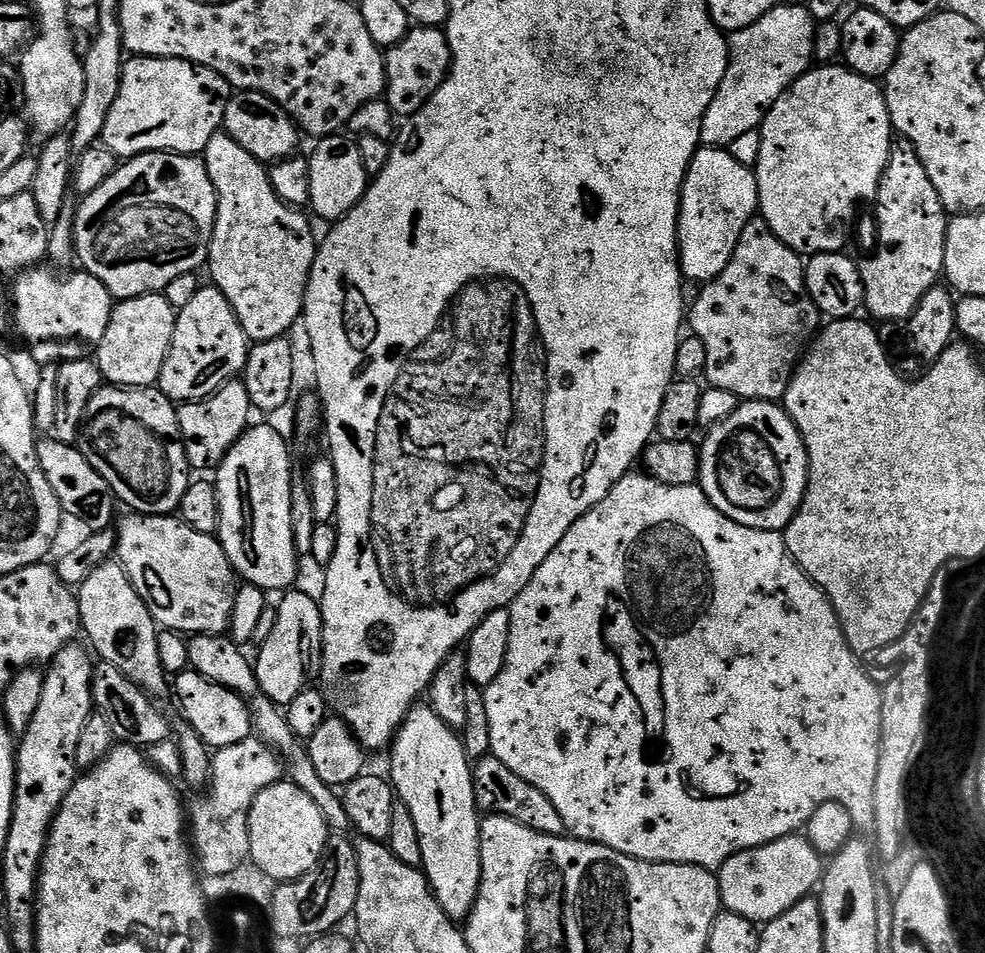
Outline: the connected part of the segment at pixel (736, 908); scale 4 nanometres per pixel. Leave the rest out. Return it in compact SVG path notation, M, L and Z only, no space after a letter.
M807 835L784 836L780 840L763 844L760 848L751 848L745 852L734 854L725 864L720 865L718 869L720 903L727 911L736 912L742 918L763 926L768 921L786 914L786 910L790 910L790 906L794 906L798 901L809 899L817 891L825 867L825 861L820 853L814 850L814 846L808 841Z

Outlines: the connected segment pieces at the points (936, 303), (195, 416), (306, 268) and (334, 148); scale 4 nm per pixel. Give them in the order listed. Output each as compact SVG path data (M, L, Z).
M944 286L931 288L912 316L899 326L885 328L888 329L883 329L882 332L884 347L892 363L896 365L897 372L905 378L919 377L925 369L933 368L940 361L941 354L957 335L956 300L953 293Z
M240 378L228 381L206 398L181 403L178 408L180 439L184 441L189 469L196 471L197 468L200 471L197 473L208 474L219 468L226 454L248 431L251 416L254 416L254 409L250 394L246 394L246 386Z
M221 130L214 134L214 138L210 138L210 142L204 147L202 159L206 170L210 174L210 182L216 187L216 225L214 226L214 234L212 235L212 245L208 251L208 262L206 272L212 275L211 283L217 288L223 296L230 302L230 306L234 310L234 314L238 318L238 322L242 326L242 330L248 335L249 341L257 340L273 340L279 336L287 337L288 331L292 327L297 327L298 321L301 319L304 310L304 295L308 289L308 279L310 278L310 270L312 263L316 257L318 247L318 236L312 233L312 224L303 216L303 211L297 210L295 207L289 206L278 198L278 194L272 185L272 177L269 169L265 167L261 161L255 160L251 154L244 149L234 137L228 135L227 132Z
M344 135L323 137L308 160L310 178L308 204L322 219L328 220L327 222L341 220L352 207L359 204L370 183L368 171L362 162L359 143L351 135L348 135L349 137Z

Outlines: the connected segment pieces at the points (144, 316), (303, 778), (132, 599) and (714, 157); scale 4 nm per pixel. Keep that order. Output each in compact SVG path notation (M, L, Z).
M153 294L151 296L139 296L138 298L134 298L133 300L122 300L119 301L113 307L112 317L110 318L110 322L106 326L106 334L102 334L102 342L97 344L94 349L94 359L96 365L100 368L100 375L103 377L105 381L109 385L119 386L121 388L151 388L153 385L159 381L160 371L162 370L162 366L166 362L166 358L168 357L168 351L170 350L170 346L172 345L172 339L174 338L174 326L176 325L176 314L177 309L174 309L170 306L170 302L165 298L163 294Z
M222 634L193 635L188 643L188 663L193 671L214 681L215 684L225 685L243 697L251 698L252 727L255 735L265 744L275 748L277 753L282 754L291 783L299 786L306 794L310 794L310 798L314 798L314 806L322 810L329 829L340 834L347 833L352 828L352 823L344 809L343 799L338 795L337 789L331 788L329 784L322 782L322 778L318 778L318 770L314 770L314 762L310 762L305 741L292 732L285 713L278 705L269 696L261 694L260 684L256 680L255 665L243 652L244 650L231 637Z
M114 560L98 566L86 578L86 582L78 586L76 593L81 627L85 637L91 640L93 651L96 650L105 663L122 670L131 681L140 685L157 701L167 697L169 699L172 686L158 656L159 627L124 567Z
M701 147L690 162L684 179L684 193L680 195L680 227L678 243L680 245L680 270L685 281L700 280L707 282L718 278L730 262L746 226L757 215L760 207L758 182L753 169L742 166L734 159L731 151L724 148Z

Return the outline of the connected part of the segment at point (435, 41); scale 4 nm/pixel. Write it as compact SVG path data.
M413 27L404 39L387 49L384 57L386 99L400 118L411 118L426 106L426 102L442 86L448 76L452 51L448 37L440 28Z

